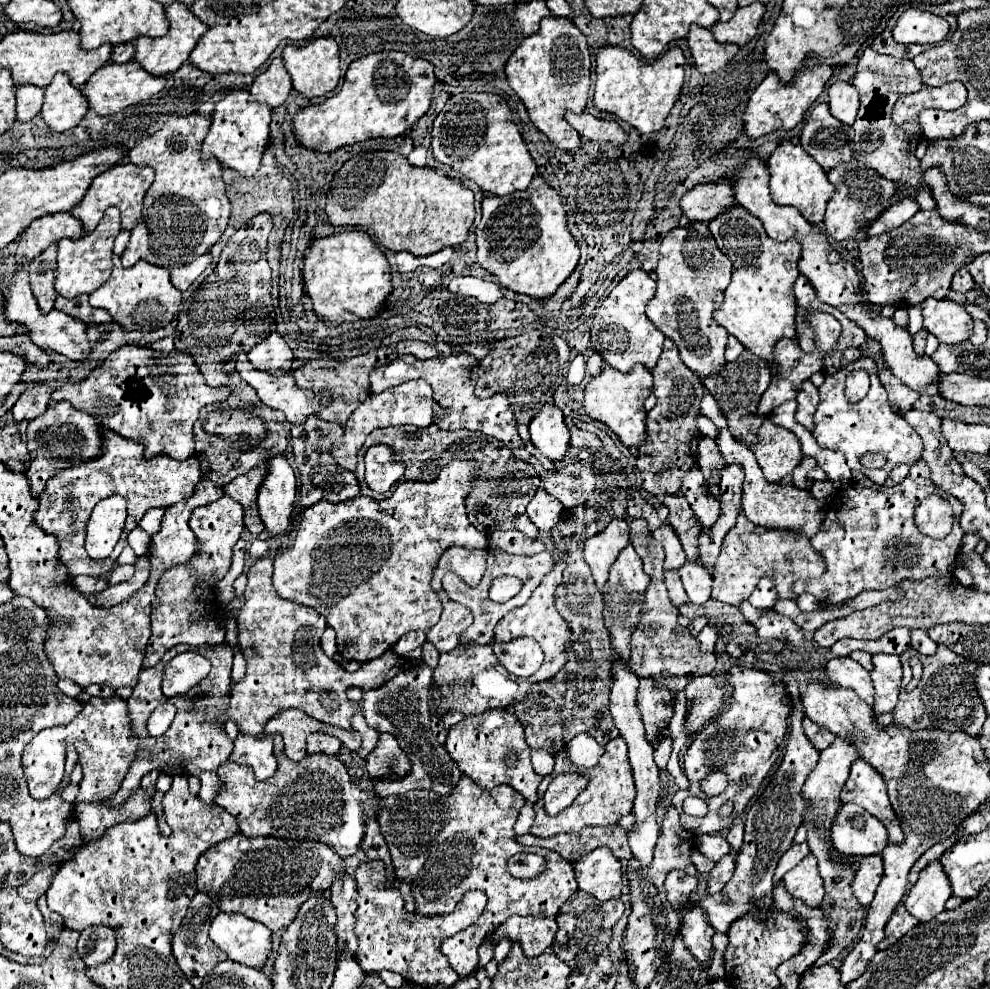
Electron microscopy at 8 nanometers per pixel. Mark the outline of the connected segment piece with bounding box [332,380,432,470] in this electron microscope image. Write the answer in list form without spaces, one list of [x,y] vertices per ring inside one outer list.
[[[410,380],[396,388],[388,388],[380,394],[370,394],[368,400],[364,400],[362,406],[358,406],[348,418],[348,422],[344,424],[344,436],[332,444],[334,460],[346,470],[354,470],[356,454],[362,448],[366,436],[376,428],[388,428],[388,426],[400,426],[400,424],[412,424],[418,428],[426,428],[432,424],[432,388],[428,382]]]

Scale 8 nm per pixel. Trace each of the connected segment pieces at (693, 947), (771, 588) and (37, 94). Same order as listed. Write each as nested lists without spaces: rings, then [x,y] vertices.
[[[686,906],[682,914],[682,940],[686,948],[696,956],[700,964],[706,964],[712,956],[712,934],[714,928],[706,922],[706,916],[696,906]]]
[[[760,578],[758,586],[754,588],[748,602],[756,608],[772,608],[776,604],[776,600],[778,600],[778,594],[776,594],[774,580],[772,578]]]
[[[34,84],[18,86],[18,90],[16,90],[16,116],[18,116],[18,120],[22,120],[22,122],[32,120],[40,112],[42,100],[44,100],[44,90],[40,86],[34,86]]]

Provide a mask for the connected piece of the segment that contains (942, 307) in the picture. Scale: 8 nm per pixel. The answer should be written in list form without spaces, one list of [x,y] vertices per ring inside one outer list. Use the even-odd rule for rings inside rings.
[[[928,298],[922,304],[924,328],[944,344],[960,344],[972,334],[970,314],[956,302]]]

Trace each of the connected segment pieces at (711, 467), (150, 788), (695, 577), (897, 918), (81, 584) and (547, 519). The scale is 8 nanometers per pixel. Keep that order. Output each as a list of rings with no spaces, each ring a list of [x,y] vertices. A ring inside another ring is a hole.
[[[704,436],[704,440],[698,442],[698,466],[704,472],[704,478],[710,480],[710,492],[718,496],[720,494],[720,488],[718,488],[720,470],[726,466],[726,462],[720,456],[720,450],[716,448],[716,442],[710,436]]]
[[[153,770],[144,776],[141,780],[141,787],[145,789],[146,792],[151,796],[153,796],[156,791],[156,780],[159,774],[159,771]]]
[[[684,562],[684,566],[678,570],[684,590],[692,604],[704,604],[710,600],[710,588],[712,588],[712,576],[702,564]]]
[[[898,904],[896,912],[892,914],[892,918],[890,918],[888,924],[886,924],[886,938],[882,940],[882,944],[878,946],[878,950],[886,950],[886,948],[890,948],[892,944],[896,944],[896,942],[898,942],[906,932],[910,932],[916,924],[918,924],[918,920],[912,918],[912,916],[906,912],[904,904]]]
[[[76,576],[76,578],[74,578],[74,586],[76,586],[76,590],[80,590],[80,592],[98,594],[98,592],[102,592],[104,588],[108,588],[108,580],[104,580],[104,578],[94,578],[94,576]]]
[[[540,488],[526,508],[528,518],[538,526],[538,530],[552,530],[562,514],[562,502],[550,496],[544,488]]]

